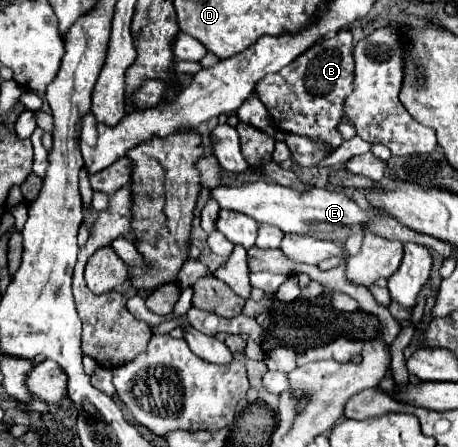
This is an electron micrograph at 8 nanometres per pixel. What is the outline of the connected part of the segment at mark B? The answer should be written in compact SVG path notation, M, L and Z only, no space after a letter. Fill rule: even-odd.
M340 30L322 42L316 42L306 54L298 56L292 64L280 72L266 74L256 86L254 94L262 100L270 112L272 124L280 132L298 134L312 142L322 142L334 152L342 142L338 124L344 116L344 100L354 90L354 58L352 58L352 34L350 30Z

